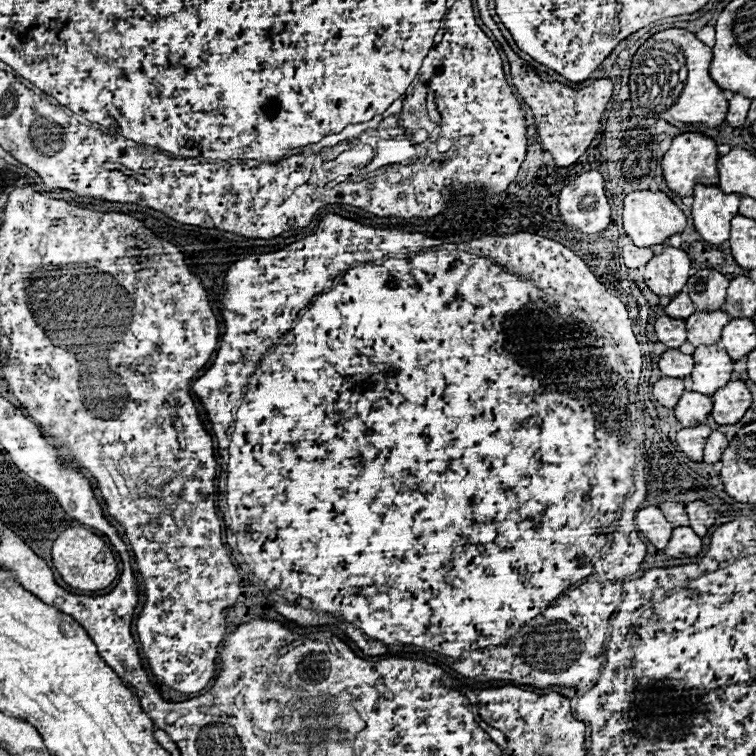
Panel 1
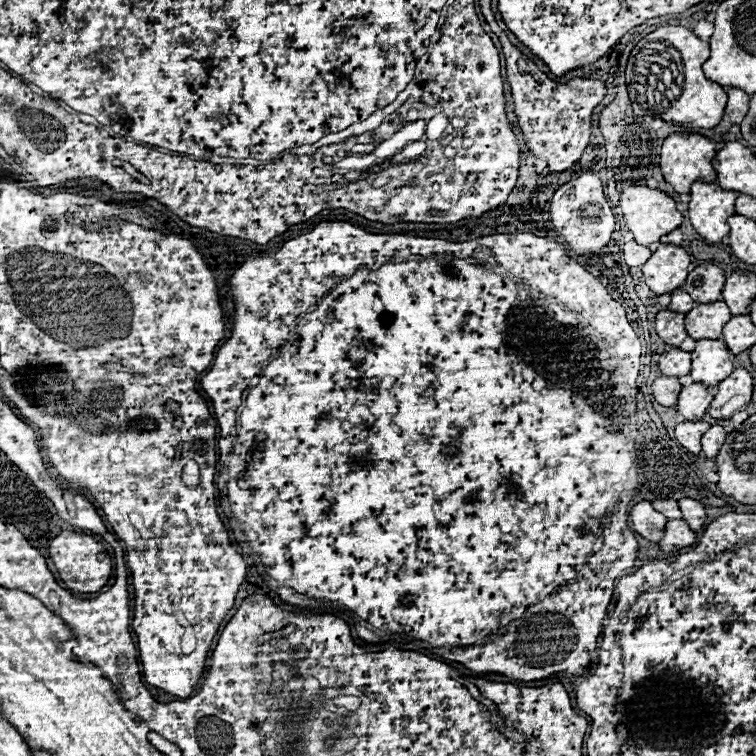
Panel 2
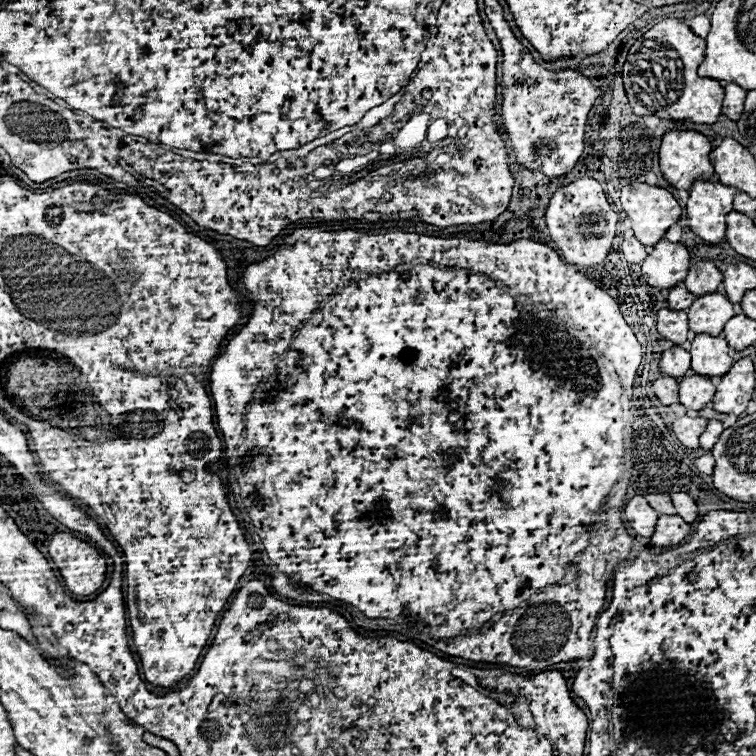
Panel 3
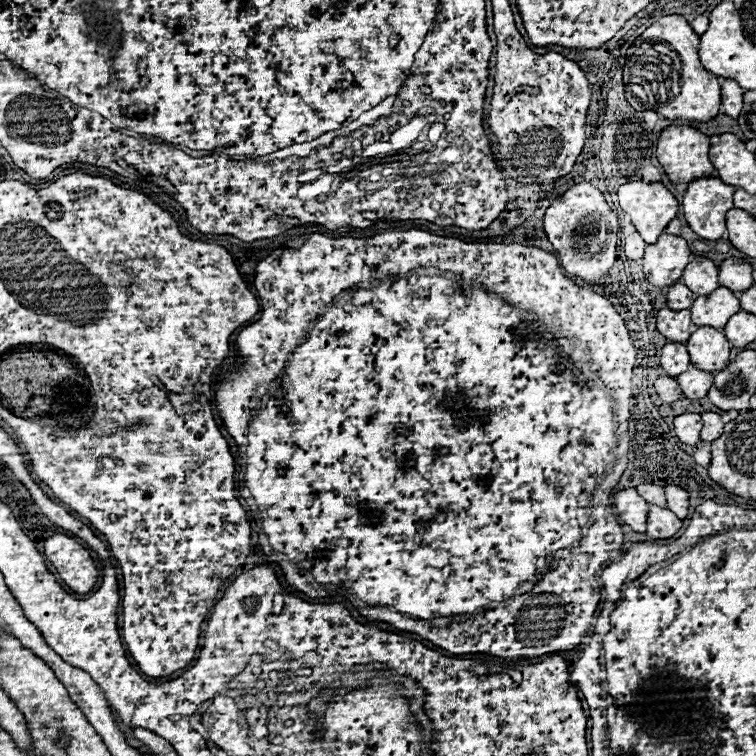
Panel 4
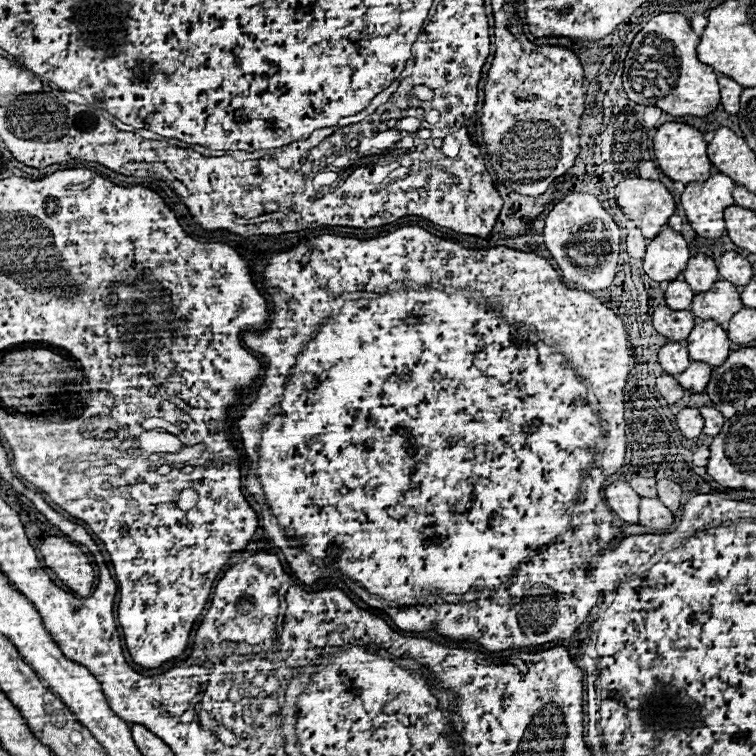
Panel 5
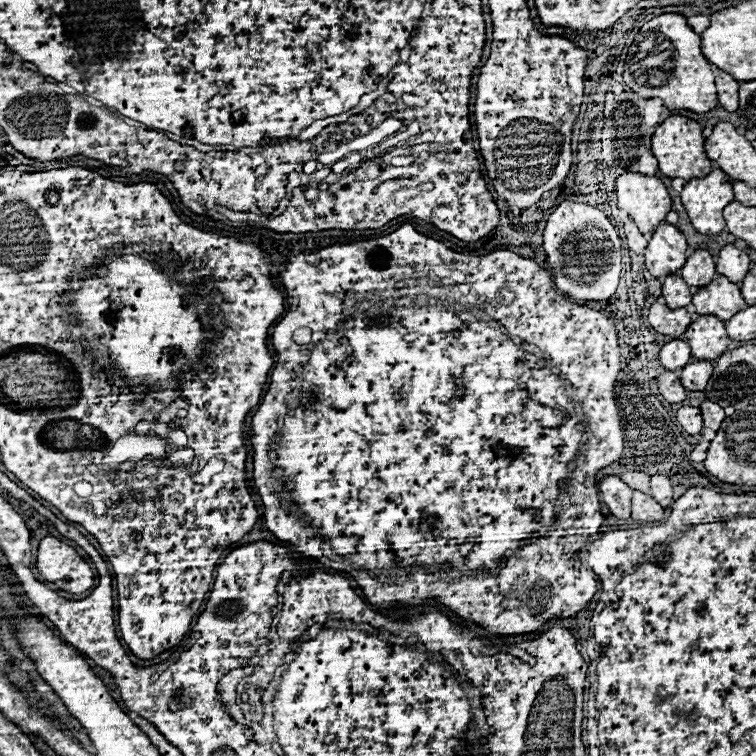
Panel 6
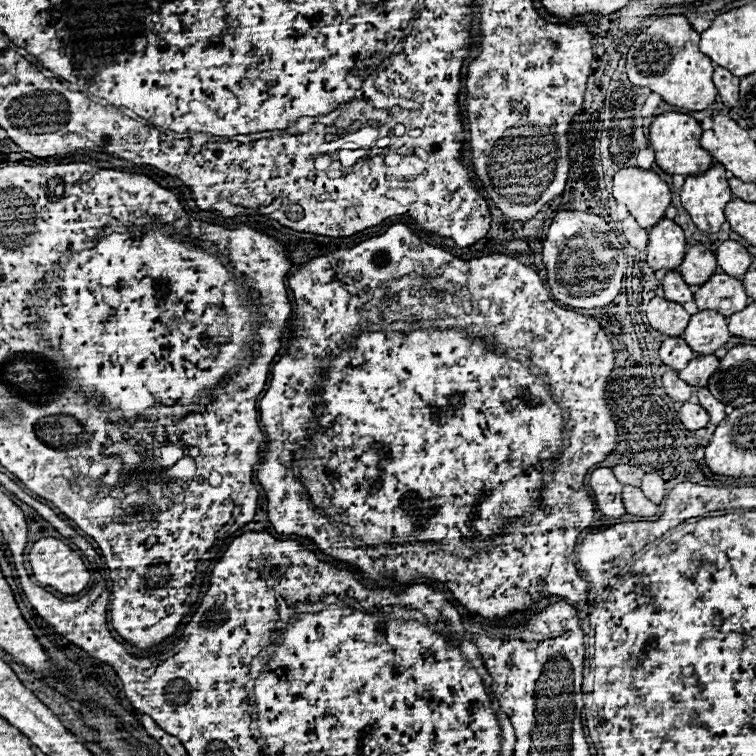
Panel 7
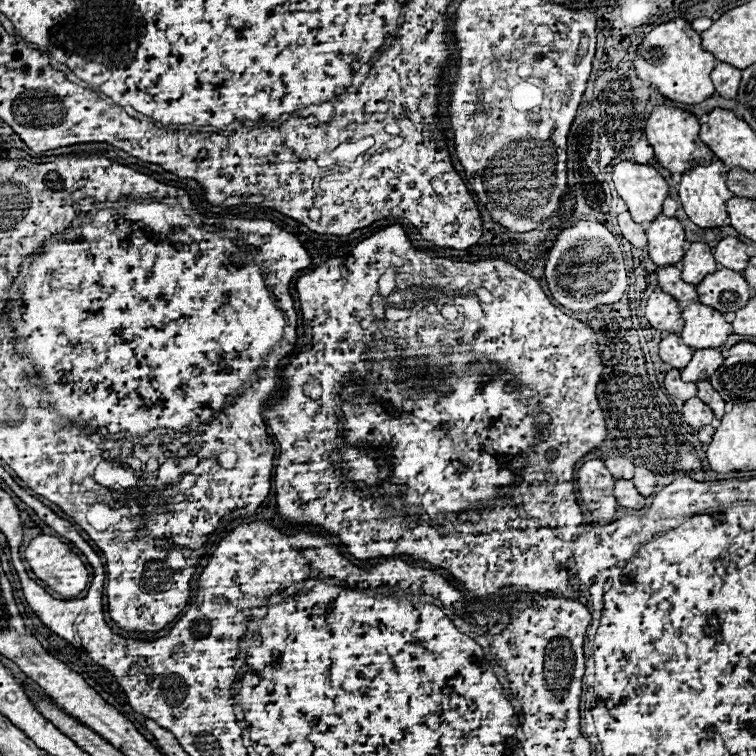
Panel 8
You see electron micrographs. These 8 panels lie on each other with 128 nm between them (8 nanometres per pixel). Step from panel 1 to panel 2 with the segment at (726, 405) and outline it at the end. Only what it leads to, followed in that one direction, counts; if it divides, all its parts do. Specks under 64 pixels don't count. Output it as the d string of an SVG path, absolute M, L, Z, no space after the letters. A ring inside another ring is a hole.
M736 368L726 380L716 386L716 396L708 412L716 419L723 419L722 408L732 398L742 398L744 406L748 406L752 396L752 374L746 368Z

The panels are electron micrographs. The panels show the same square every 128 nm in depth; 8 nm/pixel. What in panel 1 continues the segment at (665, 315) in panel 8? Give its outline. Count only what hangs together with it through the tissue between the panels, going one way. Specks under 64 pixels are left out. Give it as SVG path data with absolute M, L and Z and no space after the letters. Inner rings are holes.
M660 316L654 324L656 336L662 344L668 348L680 348L686 342L686 330L684 330L684 320L676 320L670 316Z

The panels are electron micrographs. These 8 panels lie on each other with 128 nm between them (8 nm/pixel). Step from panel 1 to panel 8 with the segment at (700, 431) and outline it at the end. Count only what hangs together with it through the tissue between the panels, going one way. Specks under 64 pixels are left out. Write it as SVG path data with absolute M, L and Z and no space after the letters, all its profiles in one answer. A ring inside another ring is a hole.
M690 398L686 400L684 408L682 408L682 414L686 418L686 422L692 426L692 428L702 428L702 426L708 426L712 420L714 420L714 412L710 410L710 406L706 406L702 400L698 398Z

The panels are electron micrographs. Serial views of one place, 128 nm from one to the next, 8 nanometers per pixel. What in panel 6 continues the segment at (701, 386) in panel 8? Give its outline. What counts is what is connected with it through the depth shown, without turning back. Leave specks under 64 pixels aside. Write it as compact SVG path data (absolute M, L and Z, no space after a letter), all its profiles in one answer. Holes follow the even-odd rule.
M704 400L700 404L700 410L702 410L702 416L704 416L704 426L712 428L712 430L718 430L720 424L722 424L722 420L726 418L724 408L718 406L718 404L714 404L714 402L710 402L710 400Z

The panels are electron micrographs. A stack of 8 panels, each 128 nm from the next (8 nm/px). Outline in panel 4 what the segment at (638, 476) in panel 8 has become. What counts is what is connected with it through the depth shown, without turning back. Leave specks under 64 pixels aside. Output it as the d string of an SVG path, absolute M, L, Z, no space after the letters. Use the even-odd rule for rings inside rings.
M666 486L664 488L664 494L666 494L666 502L668 502L668 508L678 516L678 518L688 518L688 510L690 510L690 504L688 504L688 492L684 488L678 488L678 486Z

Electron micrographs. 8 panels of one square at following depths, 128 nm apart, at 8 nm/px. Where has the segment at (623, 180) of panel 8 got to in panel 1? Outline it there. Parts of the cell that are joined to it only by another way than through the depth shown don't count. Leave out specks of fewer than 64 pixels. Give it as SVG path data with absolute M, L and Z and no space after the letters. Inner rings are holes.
M634 190L624 198L624 230L632 238L632 242L640 248L650 248L654 244L662 244L666 238L680 234L686 226L684 212L664 194L650 190Z

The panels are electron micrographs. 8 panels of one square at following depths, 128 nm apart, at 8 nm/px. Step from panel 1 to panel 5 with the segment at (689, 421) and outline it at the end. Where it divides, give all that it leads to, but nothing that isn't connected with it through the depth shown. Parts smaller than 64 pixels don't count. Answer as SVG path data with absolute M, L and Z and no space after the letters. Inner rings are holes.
M690 362L690 366L676 376L676 380L680 382L682 388L690 390L692 394L700 394L710 382L710 372L712 372L712 366L704 362Z

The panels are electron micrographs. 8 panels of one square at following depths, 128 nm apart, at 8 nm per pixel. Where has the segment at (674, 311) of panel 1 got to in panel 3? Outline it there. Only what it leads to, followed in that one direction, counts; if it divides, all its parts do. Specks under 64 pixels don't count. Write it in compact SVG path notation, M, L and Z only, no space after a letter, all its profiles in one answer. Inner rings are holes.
M684 286L670 288L670 296L668 296L670 310L688 310L692 302L694 302L694 296Z

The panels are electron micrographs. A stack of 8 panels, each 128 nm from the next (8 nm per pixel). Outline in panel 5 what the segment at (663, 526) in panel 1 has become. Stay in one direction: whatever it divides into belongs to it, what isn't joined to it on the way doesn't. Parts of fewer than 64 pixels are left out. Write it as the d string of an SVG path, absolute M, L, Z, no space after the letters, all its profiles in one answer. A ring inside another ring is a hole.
M612 482L606 486L606 502L612 512L624 522L638 524L638 494L628 486L628 482Z

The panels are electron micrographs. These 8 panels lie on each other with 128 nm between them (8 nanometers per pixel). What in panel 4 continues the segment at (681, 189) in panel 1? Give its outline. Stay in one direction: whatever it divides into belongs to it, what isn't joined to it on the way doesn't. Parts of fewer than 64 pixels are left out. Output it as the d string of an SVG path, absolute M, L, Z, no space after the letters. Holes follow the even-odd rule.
M668 126L660 132L656 154L670 182L688 184L712 174L714 168L708 160L708 150L710 142L702 132L690 126Z

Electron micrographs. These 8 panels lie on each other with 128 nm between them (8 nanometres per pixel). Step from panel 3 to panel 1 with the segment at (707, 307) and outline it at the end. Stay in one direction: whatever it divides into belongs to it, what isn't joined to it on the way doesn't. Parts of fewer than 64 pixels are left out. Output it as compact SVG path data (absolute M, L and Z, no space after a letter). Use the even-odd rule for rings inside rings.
M696 310L692 316L686 318L688 342L694 346L716 344L720 340L722 326L726 326L728 320L730 320L730 316L722 310L712 310L712 312Z

